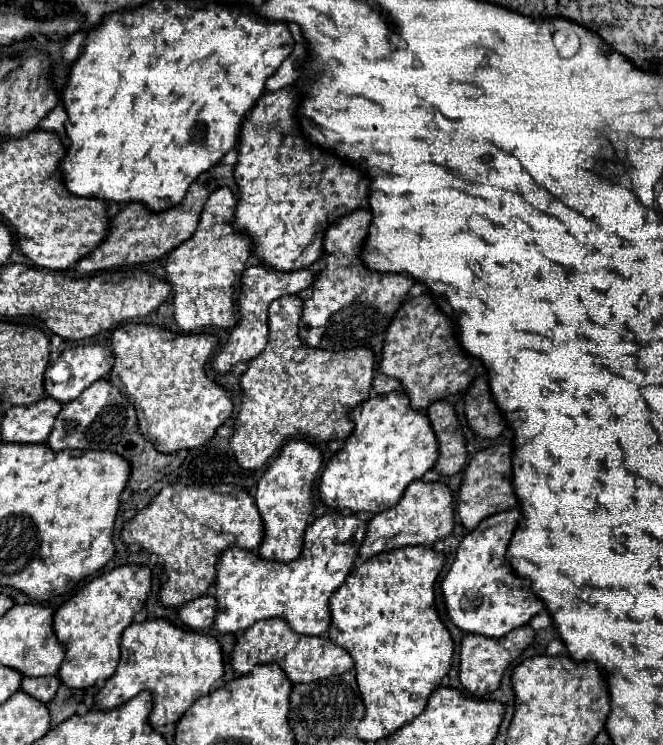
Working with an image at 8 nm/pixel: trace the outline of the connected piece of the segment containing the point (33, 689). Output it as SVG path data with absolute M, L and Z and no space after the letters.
M46 676L46 678L22 678L22 684L20 684L20 690L26 692L28 696L40 700L42 704L48 704L56 690L58 690L60 682L56 680L56 676Z

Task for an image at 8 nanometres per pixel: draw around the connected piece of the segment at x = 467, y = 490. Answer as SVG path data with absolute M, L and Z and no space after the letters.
M490 446L486 450L480 450L466 466L462 484L458 488L456 514L460 522L466 530L474 530L484 518L496 512L512 510L516 506L518 500L512 488L512 446Z

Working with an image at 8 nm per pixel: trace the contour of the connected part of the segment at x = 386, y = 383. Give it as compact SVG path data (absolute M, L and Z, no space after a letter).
M378 372L378 374L374 376L374 380L372 380L372 390L374 390L376 394L388 394L388 392L400 390L400 382L384 376L382 372Z

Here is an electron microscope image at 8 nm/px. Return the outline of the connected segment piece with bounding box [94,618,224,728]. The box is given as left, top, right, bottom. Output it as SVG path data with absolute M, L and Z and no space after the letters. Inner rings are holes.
M164 618L146 620L146 622L140 622L140 624L130 624L120 636L120 650L122 650L122 656L120 656L118 668L116 668L114 676L106 680L104 688L94 696L94 702L100 710L110 710L110 708L116 708L116 706L128 702L136 694L148 690L148 692L152 692L152 712L148 716L148 724L152 728L158 728L158 726L164 726L164 724L170 724L170 722L178 722L178 718L200 696L206 696L212 690L212 686L224 674L222 650L220 650L214 636L204 636L204 634L194 634L194 632L188 632L188 630L180 630Z

